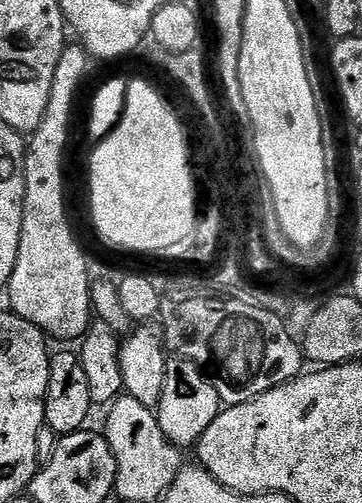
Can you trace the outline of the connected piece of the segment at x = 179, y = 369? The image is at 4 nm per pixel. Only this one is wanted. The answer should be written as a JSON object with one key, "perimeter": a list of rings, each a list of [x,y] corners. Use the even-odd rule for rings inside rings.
{"perimeter":[[[175,356],[168,358],[160,405],[155,407],[154,413],[166,440],[170,440],[170,444],[181,448],[195,447],[200,437],[206,432],[206,428],[214,424],[221,409],[222,401],[218,396],[218,388],[214,388],[212,381],[192,359]]]}

